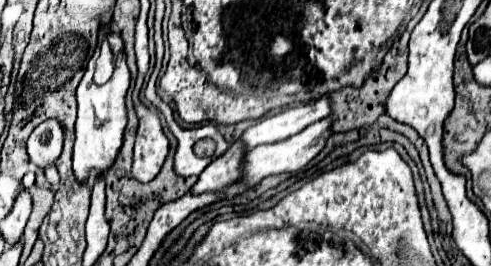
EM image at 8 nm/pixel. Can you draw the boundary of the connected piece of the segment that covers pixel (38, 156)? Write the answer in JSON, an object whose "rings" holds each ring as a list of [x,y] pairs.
{"rings":[[[58,119],[42,121],[28,137],[30,163],[40,169],[54,163],[62,153],[62,141],[64,141],[64,129],[60,121]]]}

